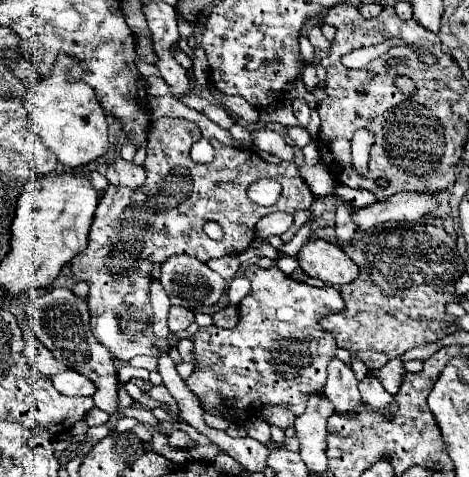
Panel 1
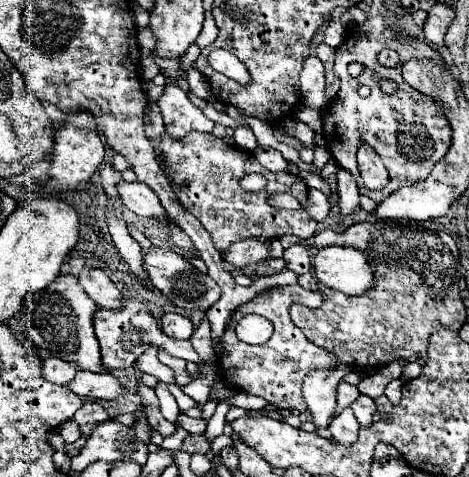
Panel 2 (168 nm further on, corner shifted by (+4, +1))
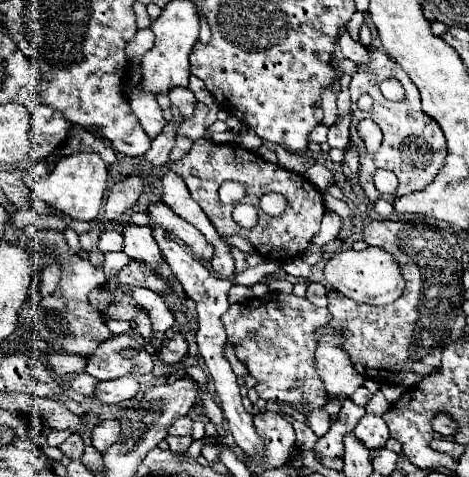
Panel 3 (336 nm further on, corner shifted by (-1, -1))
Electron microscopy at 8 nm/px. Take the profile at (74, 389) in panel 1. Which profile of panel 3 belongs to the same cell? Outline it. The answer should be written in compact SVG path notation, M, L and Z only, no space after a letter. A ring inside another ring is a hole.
M132 377L122 379L110 379L110 381L98 381L94 395L102 403L120 403L126 399L132 399L138 393L138 381Z

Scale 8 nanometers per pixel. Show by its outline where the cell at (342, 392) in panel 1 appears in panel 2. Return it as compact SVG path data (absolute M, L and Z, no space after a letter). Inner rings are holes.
M351 407L349 409L343 409L341 415L337 415L329 423L329 433L341 445L355 445L357 443L359 425L357 425L357 419L353 417L353 409Z

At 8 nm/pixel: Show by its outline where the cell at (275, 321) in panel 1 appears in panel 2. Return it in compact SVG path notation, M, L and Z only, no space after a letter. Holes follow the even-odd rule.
M287 285L287 287L275 287L269 291L263 291L257 297L253 297L249 303L241 305L233 313L233 317L229 319L229 325L225 329L223 345L227 349L227 355L219 357L219 367L221 367L223 377L229 383L233 383L235 387L239 387L241 391L263 397L269 405L289 407L293 411L303 413L305 401L301 395L301 385L303 385L305 375L315 369L333 369L337 359L335 359L335 355L327 353L325 349L309 343L307 337L303 335L303 331L293 325L293 321L289 317L289 307L293 303L307 305L307 307L319 307L323 303L323 297L319 291L307 291L299 285ZM247 313L261 313L263 317L267 317L273 323L273 337L267 343L249 345L235 337L233 329L235 329L237 321Z

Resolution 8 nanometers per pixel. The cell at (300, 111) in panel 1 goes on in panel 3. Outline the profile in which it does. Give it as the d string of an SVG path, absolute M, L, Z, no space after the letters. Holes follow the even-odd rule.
M318 123L318 125L310 131L308 141L310 141L310 143L324 143L324 141L326 141L326 135L328 135L328 125Z

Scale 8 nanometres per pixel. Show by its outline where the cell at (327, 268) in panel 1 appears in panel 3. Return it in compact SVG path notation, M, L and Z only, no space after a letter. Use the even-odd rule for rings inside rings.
M366 247L362 251L344 249L334 253L324 267L324 279L332 285L334 291L358 303L370 303L370 305L388 305L396 301L404 291L404 279L398 271L394 257L378 247Z

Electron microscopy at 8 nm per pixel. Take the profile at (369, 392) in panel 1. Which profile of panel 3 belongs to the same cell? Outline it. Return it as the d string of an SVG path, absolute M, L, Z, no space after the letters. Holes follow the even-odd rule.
M366 413L358 421L354 433L358 433L358 439L362 439L362 443L366 443L368 449L384 447L384 443L390 439L388 425L384 423L384 419L380 415L372 415L372 413Z

